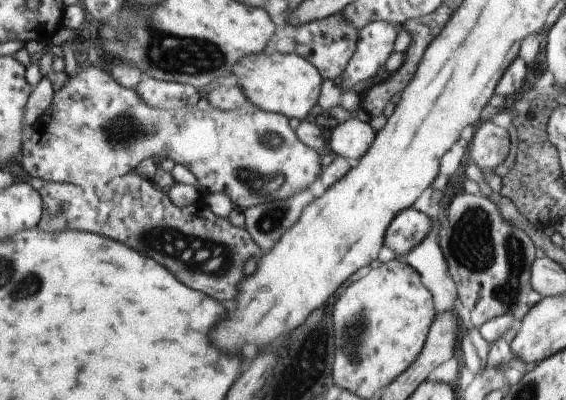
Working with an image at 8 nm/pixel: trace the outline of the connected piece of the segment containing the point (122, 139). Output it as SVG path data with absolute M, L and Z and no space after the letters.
M96 67L76 71L74 77L63 81L64 87L54 92L50 105L36 123L34 132L28 132L22 143L20 165L30 177L45 182L68 182L81 188L102 187L120 174L134 171L142 159L151 157L156 162L168 157L174 163L187 167L196 178L203 193L224 193L233 208L243 211L273 197L286 199L309 188L320 174L320 154L304 145L290 128L289 118L276 112L265 112L246 103L232 111L210 106L206 110L182 106L173 110L151 108L141 103L131 88L115 83L110 75Z

